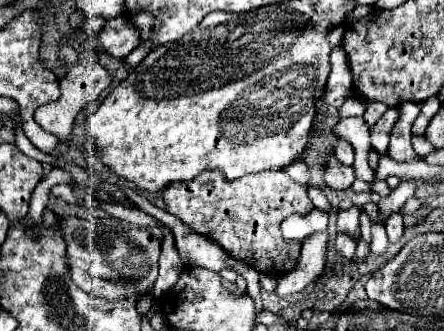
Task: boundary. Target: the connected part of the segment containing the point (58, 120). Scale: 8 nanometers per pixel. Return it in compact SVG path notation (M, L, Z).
M76 63L74 67L70 67L66 77L62 77L59 81L60 99L54 101L54 103L46 103L46 105L38 107L36 113L34 113L34 119L36 119L36 123L40 123L40 127L44 131L56 135L60 141L68 141L72 125L74 125L74 119L80 113L80 109L86 103L98 99L98 95L108 85L110 85L110 75L102 65L98 65L98 63Z

